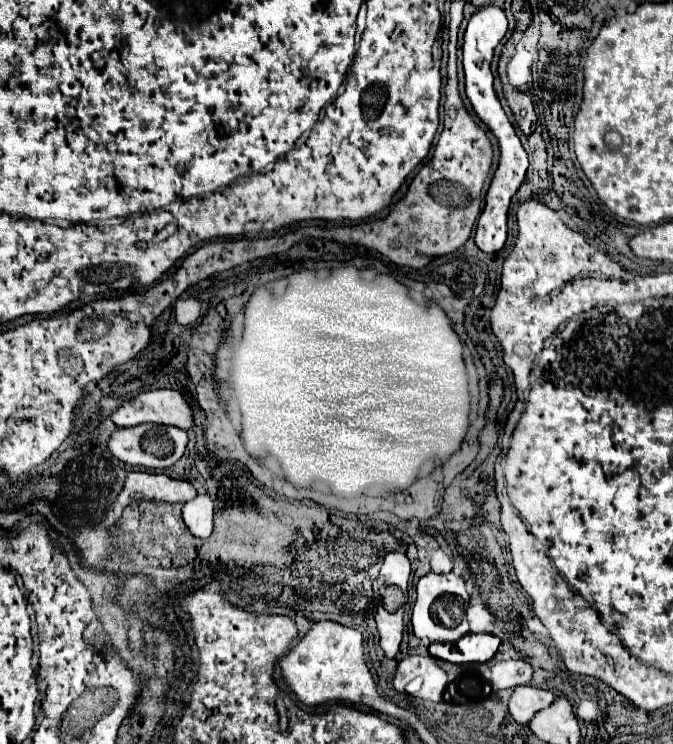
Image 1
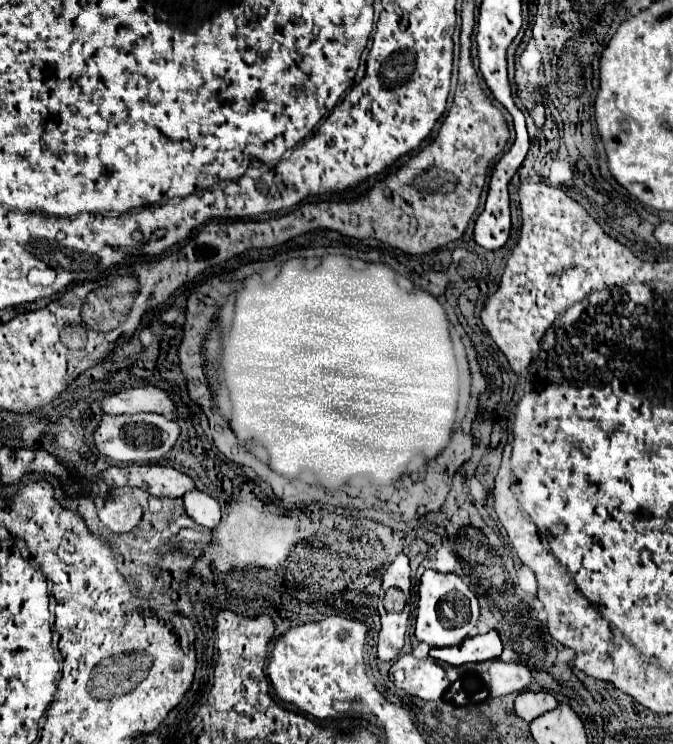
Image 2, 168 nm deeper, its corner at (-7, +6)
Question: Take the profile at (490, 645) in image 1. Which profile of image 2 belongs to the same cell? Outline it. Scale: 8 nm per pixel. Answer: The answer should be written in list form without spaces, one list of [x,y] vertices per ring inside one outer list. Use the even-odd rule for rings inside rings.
[[[490,630],[484,636],[472,636],[452,648],[430,648],[430,658],[452,666],[496,660],[500,658],[500,654],[502,654],[502,642],[496,630]]]

